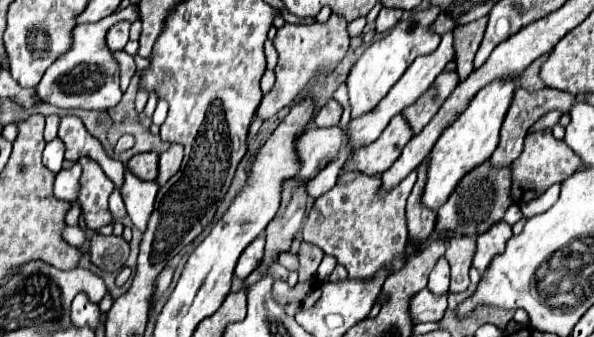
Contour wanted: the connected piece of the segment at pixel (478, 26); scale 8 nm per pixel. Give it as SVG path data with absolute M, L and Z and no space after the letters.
M480 18L470 24L462 24L462 26L454 28L456 64L458 64L460 80L466 78L474 70L474 56L478 52L484 32L486 32L486 18Z

